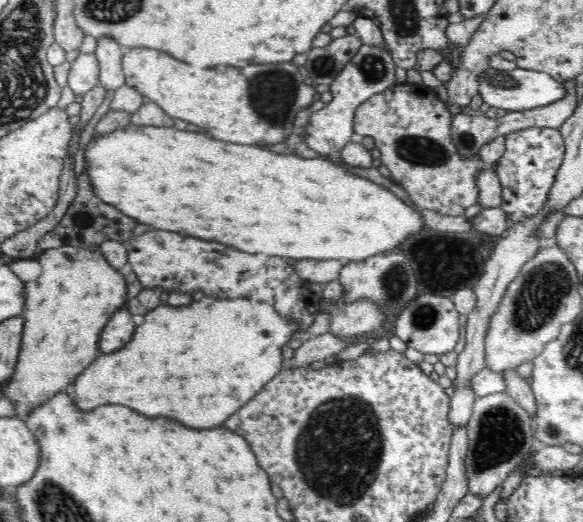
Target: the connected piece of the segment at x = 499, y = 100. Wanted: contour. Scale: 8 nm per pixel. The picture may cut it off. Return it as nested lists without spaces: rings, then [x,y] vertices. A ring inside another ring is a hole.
[[[517,66],[517,69],[509,69],[509,71],[494,68],[485,71],[476,81],[476,93],[481,97],[482,103],[487,103],[490,107],[499,107],[506,111],[527,111],[527,109],[543,107],[552,100],[560,99],[564,91],[560,87],[560,82],[553,79],[551,75]]]

